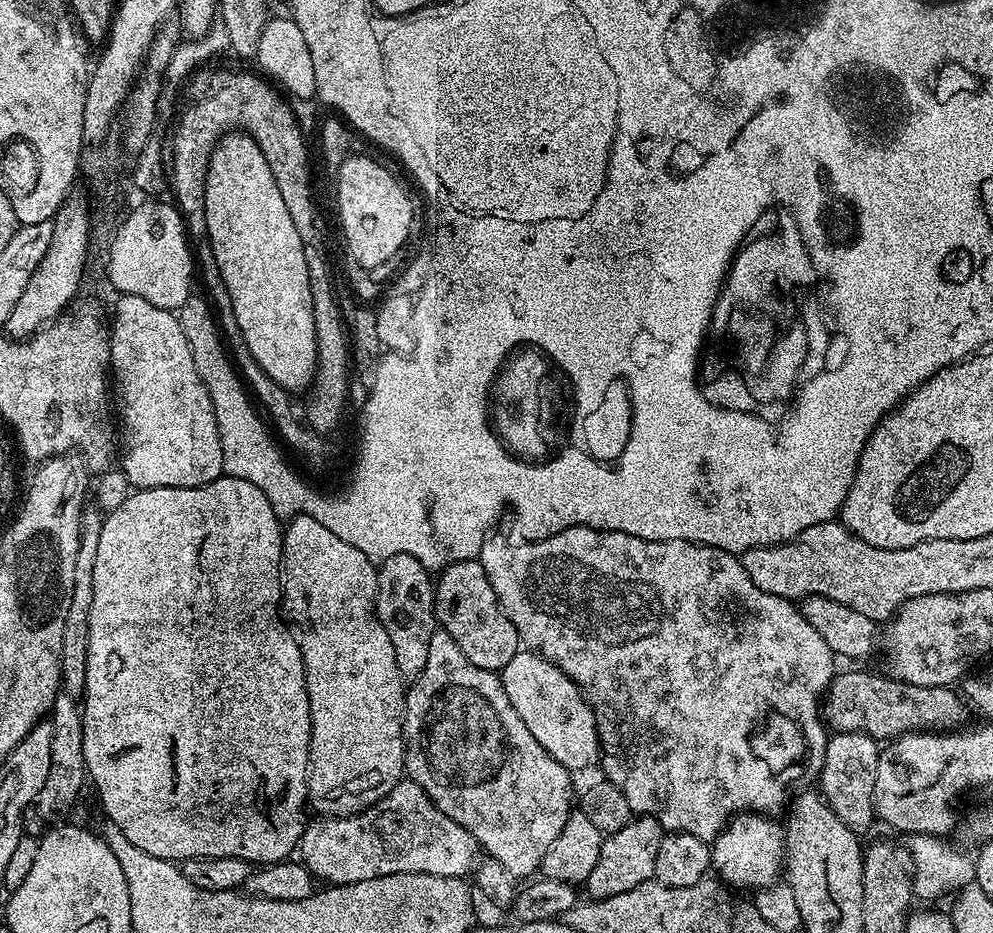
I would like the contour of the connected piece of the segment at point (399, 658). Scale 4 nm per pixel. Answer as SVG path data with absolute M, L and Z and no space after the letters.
M394 554L394 558L379 561L376 573L376 613L386 634L390 634L390 646L394 646L394 658L398 662L401 677L408 682L415 680L426 666L426 658L430 654L430 638L438 631L434 580L429 569L424 568L418 558L410 554Z

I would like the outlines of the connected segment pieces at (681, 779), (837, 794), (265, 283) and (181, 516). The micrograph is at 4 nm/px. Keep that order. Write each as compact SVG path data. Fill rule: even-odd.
M567 528L545 540L507 544L504 540L489 538L480 551L480 565L490 578L490 586L494 586L494 594L510 622L514 622L514 630L518 630L521 645L527 651L536 652L546 662L558 666L562 674L566 674L580 687L584 700L592 707L596 719L596 733L600 739L601 757L599 767L604 767L603 779L610 781L618 790L622 790L626 802L630 802L630 810L641 816L652 816L661 824L665 833L685 832L694 834L694 838L716 839L724 831L729 820L737 814L754 812L764 814L766 800L744 800L744 766L756 766L754 760L748 760L744 754L736 758L736 754L716 752L716 718L720 712L728 720L732 718L732 706L736 700L750 692L750 672L826 672L814 674L814 680L825 680L832 683L837 671L834 653L826 642L822 642L822 634L806 622L799 607L782 596L766 594L766 590L758 590L754 582L750 582L750 574L740 564L740 556L731 552L723 552L721 548L711 548L705 544L695 544L692 540L643 540L621 532L604 532L601 528Z
M838 732L829 739L826 758L818 777L818 791L838 819L846 822L850 830L864 834L876 820L874 806L874 782L878 774L878 762L882 748L861 732Z
M245 134L220 137L210 154L204 188L207 247L211 259L218 262L219 283L230 294L238 330L254 362L289 394L311 389L318 345L305 245L254 138Z
M227 474L220 475L209 484L197 488L142 488L133 491L118 506L118 510L107 513L104 516L104 524L100 527L98 538L98 558L94 558L94 602L90 602L90 646L86 654L86 686L82 697L82 754L84 755L84 766L87 779L96 787L96 796L104 807L108 824L118 826L122 834L138 850L146 850L154 858L183 862L190 858L242 858L253 866L266 864L278 864L281 860L289 859L297 851L300 839L304 833L306 815L306 801L308 798L308 747L310 746L310 702L306 690L306 678L304 677L304 659L300 653L300 647L295 635L286 623L282 615L282 546L284 545L284 534L282 531L281 517L277 516L274 506L254 486L254 482L246 482L242 478L234 478Z

